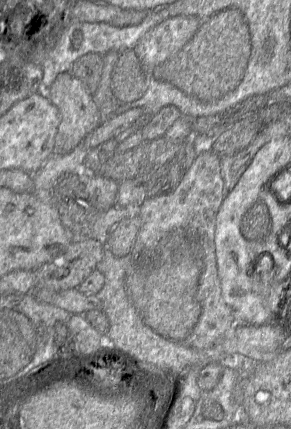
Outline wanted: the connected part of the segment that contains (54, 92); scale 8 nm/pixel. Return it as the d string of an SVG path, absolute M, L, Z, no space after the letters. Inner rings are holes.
M69 72L60 73L49 88L48 99L58 108L61 121L55 136L53 154L64 155L71 152L84 138L100 124L100 113L81 80Z

